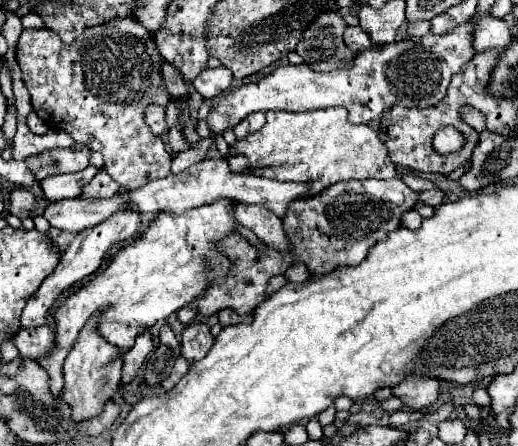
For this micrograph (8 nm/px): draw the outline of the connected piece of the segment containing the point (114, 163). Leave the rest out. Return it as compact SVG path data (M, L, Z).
M136 18L112 20L96 28L88 28L76 44L64 44L56 32L44 30L22 30L16 60L22 68L22 80L30 92L34 112L52 128L68 132L76 142L88 144L104 156L104 170L126 190L142 188L150 180L164 178L170 172L172 156L160 136L152 134L146 120L144 108L148 104L166 106L170 102L168 90L162 80L164 58L158 52L154 36Z

